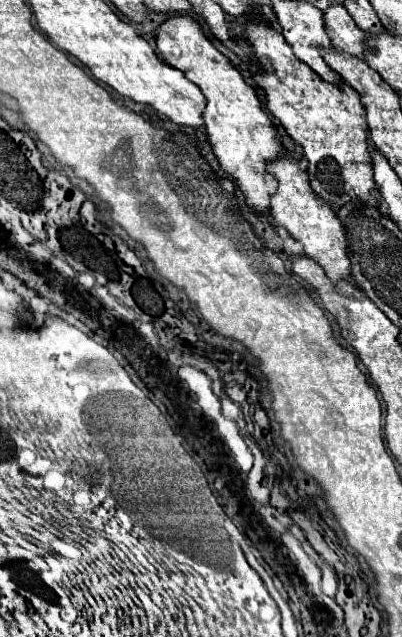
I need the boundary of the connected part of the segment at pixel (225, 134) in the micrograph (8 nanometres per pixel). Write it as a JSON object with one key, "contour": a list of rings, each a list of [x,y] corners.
{"contour":[[[171,17],[161,23],[157,49],[171,67],[183,71],[183,75],[201,89],[207,99],[203,113],[207,139],[221,169],[241,189],[251,211],[269,215],[269,199],[277,193],[277,179],[267,173],[267,163],[279,157],[279,141],[269,115],[261,109],[255,89],[249,87],[229,59],[213,47],[193,17]]]}

